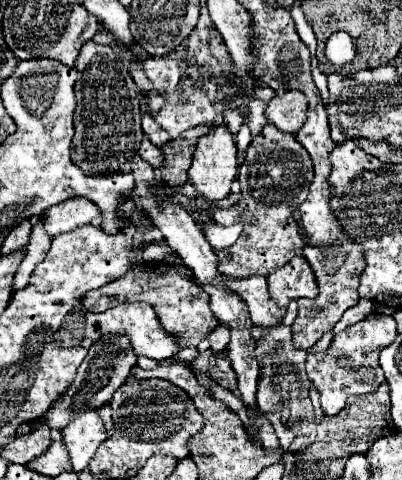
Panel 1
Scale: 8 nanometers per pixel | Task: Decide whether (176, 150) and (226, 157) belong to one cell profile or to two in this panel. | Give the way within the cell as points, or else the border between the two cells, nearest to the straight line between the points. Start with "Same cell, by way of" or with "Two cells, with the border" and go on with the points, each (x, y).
Two cells, with the border (188, 181), (187, 171), (192, 165), (198, 140), (205, 136), (205, 133), (213, 132), (215, 125)

